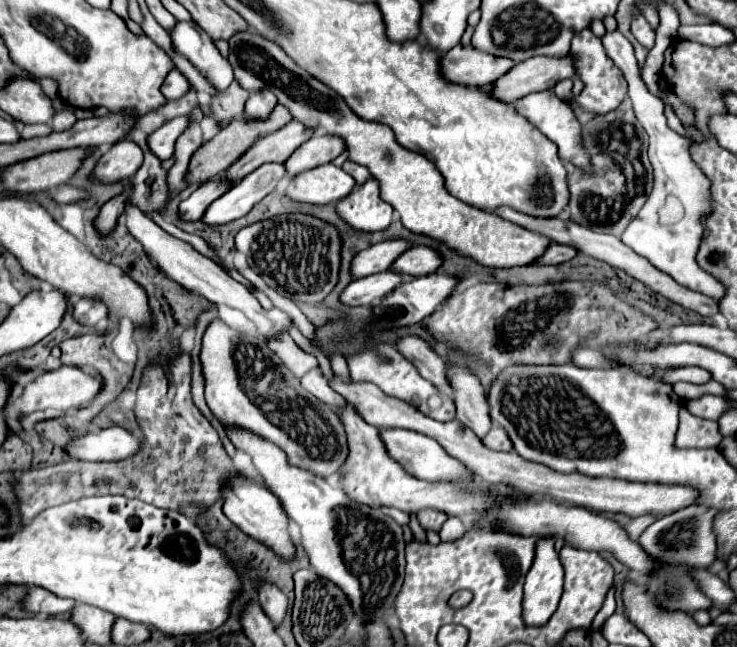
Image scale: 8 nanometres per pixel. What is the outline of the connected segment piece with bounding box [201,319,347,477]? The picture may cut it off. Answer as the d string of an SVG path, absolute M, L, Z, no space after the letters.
M213 319L203 333L201 369L207 405L223 425L237 425L263 435L287 453L291 465L321 477L329 477L345 465L347 439L339 417L301 387L299 379L263 339L249 337L225 321Z

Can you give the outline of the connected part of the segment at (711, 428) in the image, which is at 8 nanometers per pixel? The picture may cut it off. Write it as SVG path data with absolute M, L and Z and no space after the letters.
M685 407L679 411L679 429L675 435L675 445L679 449L689 447L719 447L721 433L715 421L693 417Z

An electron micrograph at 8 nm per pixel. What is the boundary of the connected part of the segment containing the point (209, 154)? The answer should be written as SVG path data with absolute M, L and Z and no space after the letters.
M277 105L273 111L271 111L271 117L259 121L259 119L249 119L249 117L241 117L241 119L233 119L227 127L223 127L211 141L207 141L193 157L191 157L191 163L189 163L189 181L191 185L199 185L211 177L217 177L217 175L223 175L259 137L267 135L267 133L273 133L277 129L281 129L283 125L287 125L291 121L291 113L287 113L287 109L283 109L283 105Z

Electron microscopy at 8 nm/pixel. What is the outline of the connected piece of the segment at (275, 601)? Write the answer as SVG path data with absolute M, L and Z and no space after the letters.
M261 581L259 589L257 589L257 595L259 595L259 603L261 603L263 611L267 613L267 617L273 623L279 623L285 617L287 597L269 581Z

